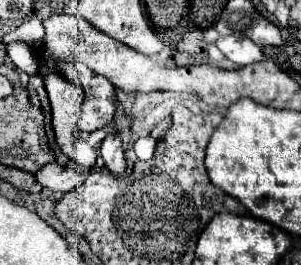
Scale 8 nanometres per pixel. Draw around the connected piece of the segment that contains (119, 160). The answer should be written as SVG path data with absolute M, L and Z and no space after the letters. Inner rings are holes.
M108 134L102 140L100 146L100 154L106 162L106 168L116 174L116 176L128 176L126 174L126 158L124 158L124 146L122 146L122 138L118 134Z

